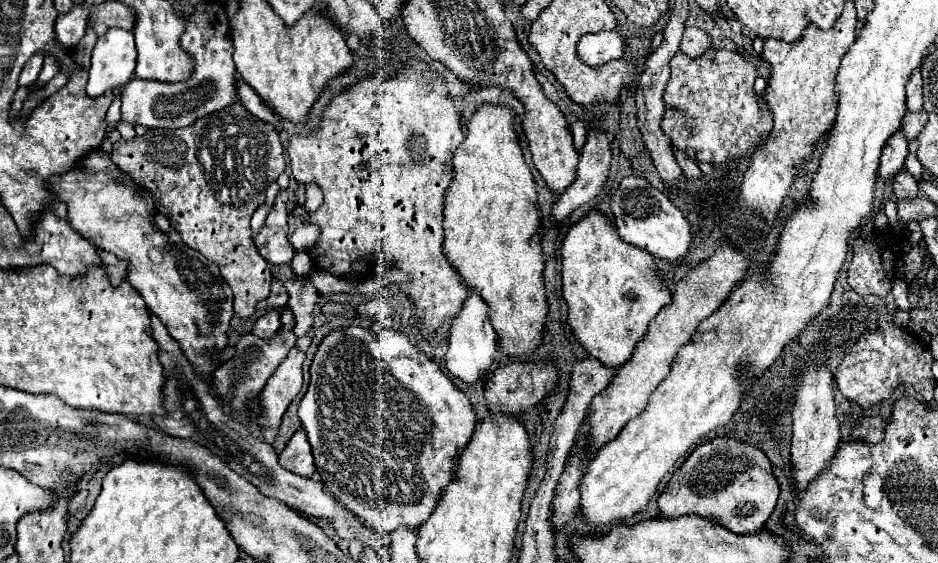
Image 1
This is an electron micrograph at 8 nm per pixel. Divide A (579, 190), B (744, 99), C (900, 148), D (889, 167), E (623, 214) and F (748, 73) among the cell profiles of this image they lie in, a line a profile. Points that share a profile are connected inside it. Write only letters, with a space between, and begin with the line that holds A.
A
B F
C D
E

